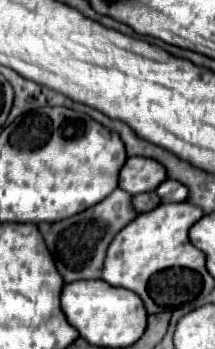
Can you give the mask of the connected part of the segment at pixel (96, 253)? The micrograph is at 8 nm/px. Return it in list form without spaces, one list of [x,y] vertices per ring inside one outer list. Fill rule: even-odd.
[[[116,189],[98,205],[94,205],[94,207],[90,207],[90,209],[86,209],[74,217],[68,217],[68,219],[56,221],[56,223],[40,223],[38,225],[38,229],[46,241],[46,247],[52,253],[56,269],[62,275],[64,283],[100,277],[106,247],[110,245],[114,235],[136,217],[136,213],[130,207],[130,199],[132,197],[126,191]]]

